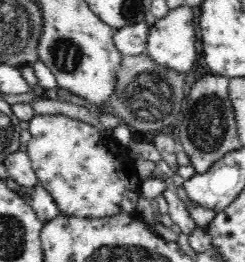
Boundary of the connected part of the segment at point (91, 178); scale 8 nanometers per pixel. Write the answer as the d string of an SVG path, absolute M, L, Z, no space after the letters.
M35 115L29 121L28 129L31 141L24 150L31 159L38 184L49 191L59 214L73 218L113 218L117 214L136 211L141 179L135 161L129 157L128 147L116 143L109 133L104 134L91 124L61 115Z

